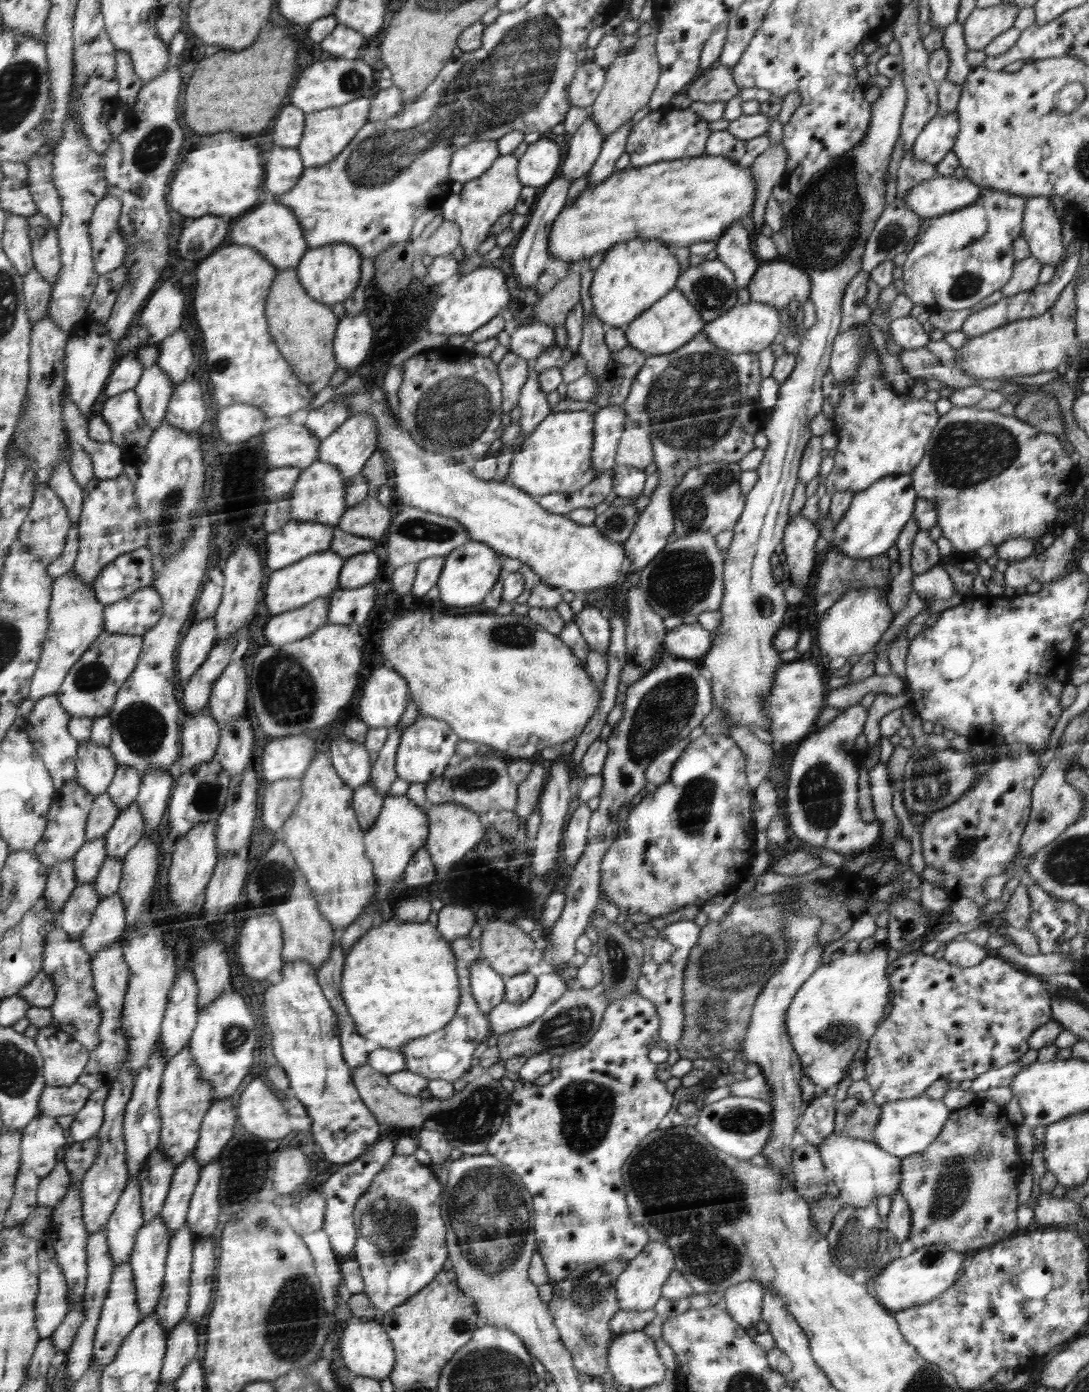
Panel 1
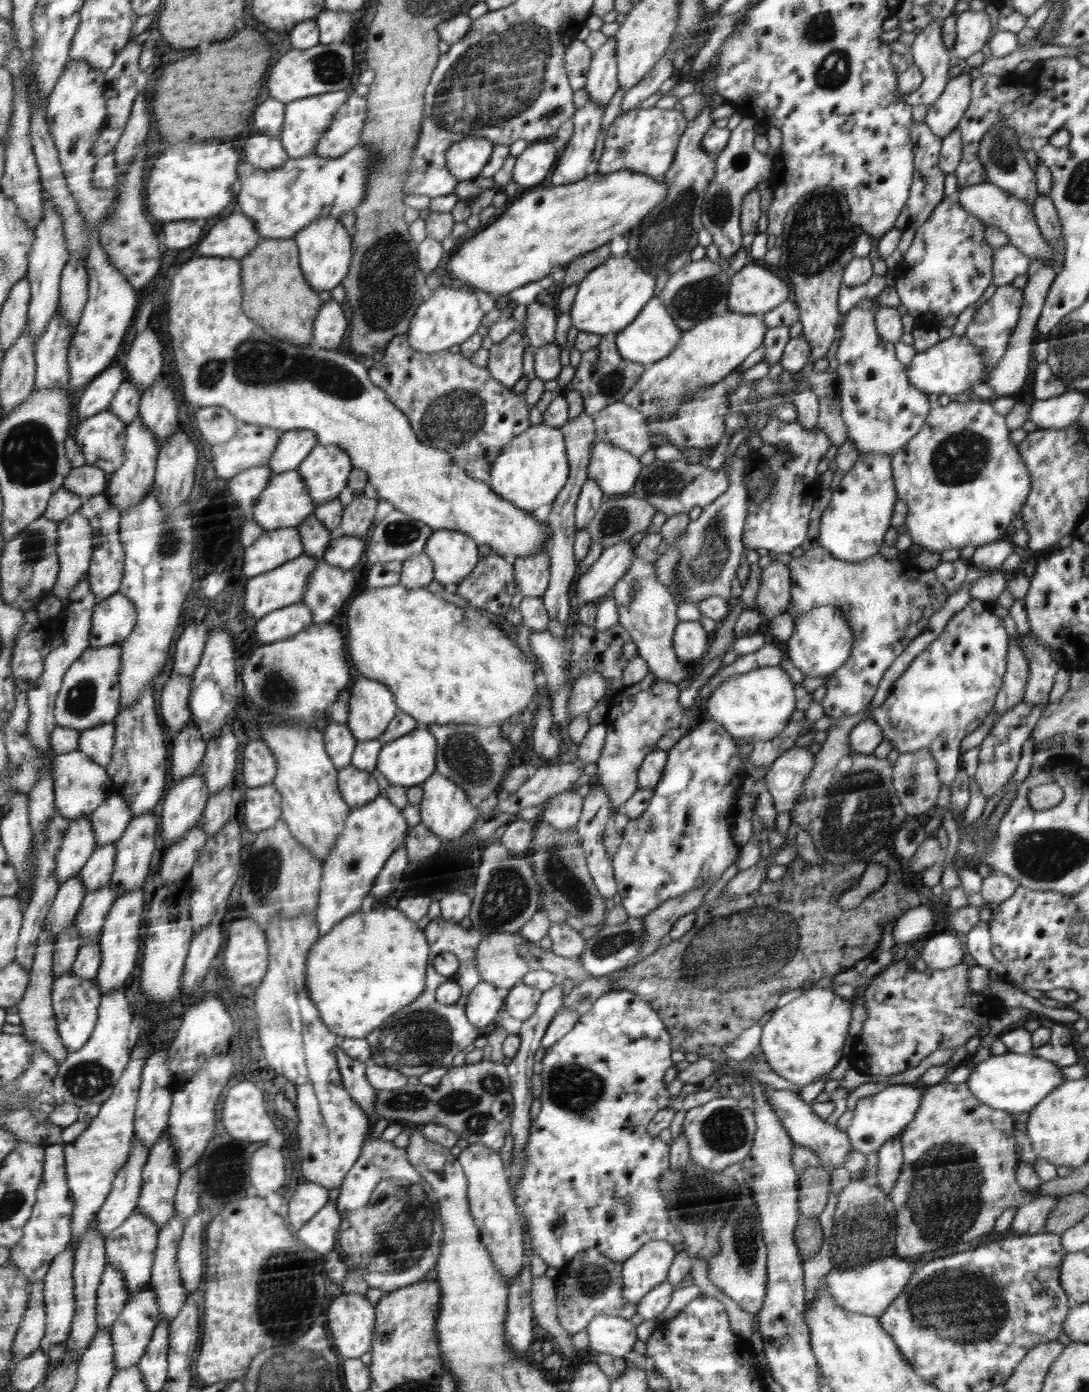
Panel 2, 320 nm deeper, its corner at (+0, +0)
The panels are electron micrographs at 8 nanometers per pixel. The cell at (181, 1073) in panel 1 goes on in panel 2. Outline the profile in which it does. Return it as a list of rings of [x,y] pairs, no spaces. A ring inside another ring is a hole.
[[[169,1127],[161,1134],[158,1142],[149,1149],[149,1158],[146,1161],[142,1177],[143,1185],[141,1196],[137,1202],[137,1209],[149,1215],[161,1230],[161,1227],[176,1213],[174,1204],[176,1202],[177,1186],[181,1180],[180,1159],[178,1159],[176,1146],[173,1146]]]

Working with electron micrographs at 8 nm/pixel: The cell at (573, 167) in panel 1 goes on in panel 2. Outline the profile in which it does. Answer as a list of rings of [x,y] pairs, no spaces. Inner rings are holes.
[[[609,36],[606,42],[593,52],[585,89],[590,101],[598,103],[605,110],[618,86],[620,84],[617,78],[616,41],[615,36]]]

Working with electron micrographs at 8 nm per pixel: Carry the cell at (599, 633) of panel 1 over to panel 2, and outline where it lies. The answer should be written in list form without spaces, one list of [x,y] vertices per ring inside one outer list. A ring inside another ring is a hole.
[[[586,670],[573,682],[567,704],[569,716],[573,719],[590,712],[606,696],[607,682],[595,670]]]

